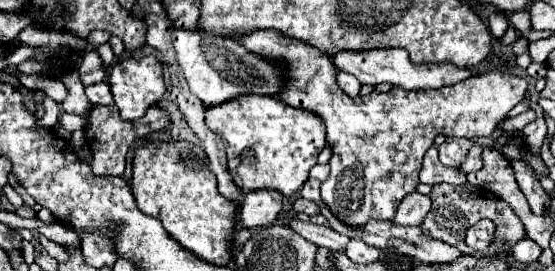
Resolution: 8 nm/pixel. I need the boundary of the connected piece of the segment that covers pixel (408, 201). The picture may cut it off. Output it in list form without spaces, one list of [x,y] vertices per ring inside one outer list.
[[[413,191],[403,197],[393,223],[395,225],[421,225],[429,209],[431,209],[429,195],[421,195],[421,193]]]

